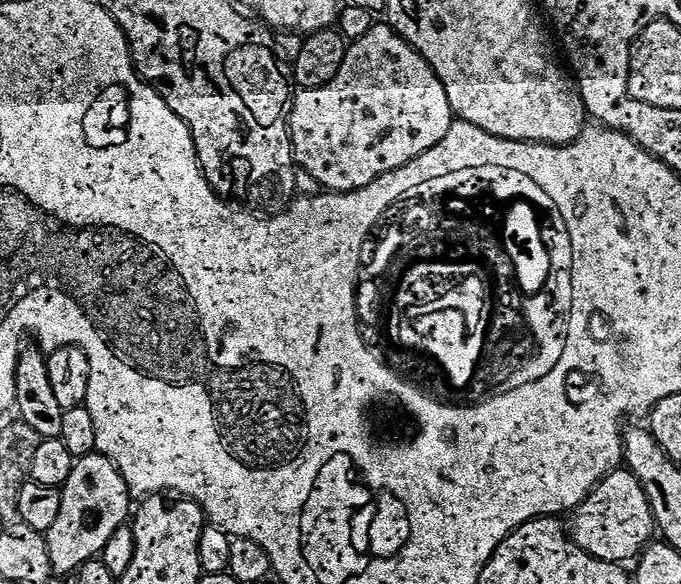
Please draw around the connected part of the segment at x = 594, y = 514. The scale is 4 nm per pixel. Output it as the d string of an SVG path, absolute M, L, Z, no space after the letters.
M622 468L597 480L587 498L577 505L571 516L572 541L594 558L612 563L622 564L628 558L635 559L656 532L655 520L645 492L632 473Z

